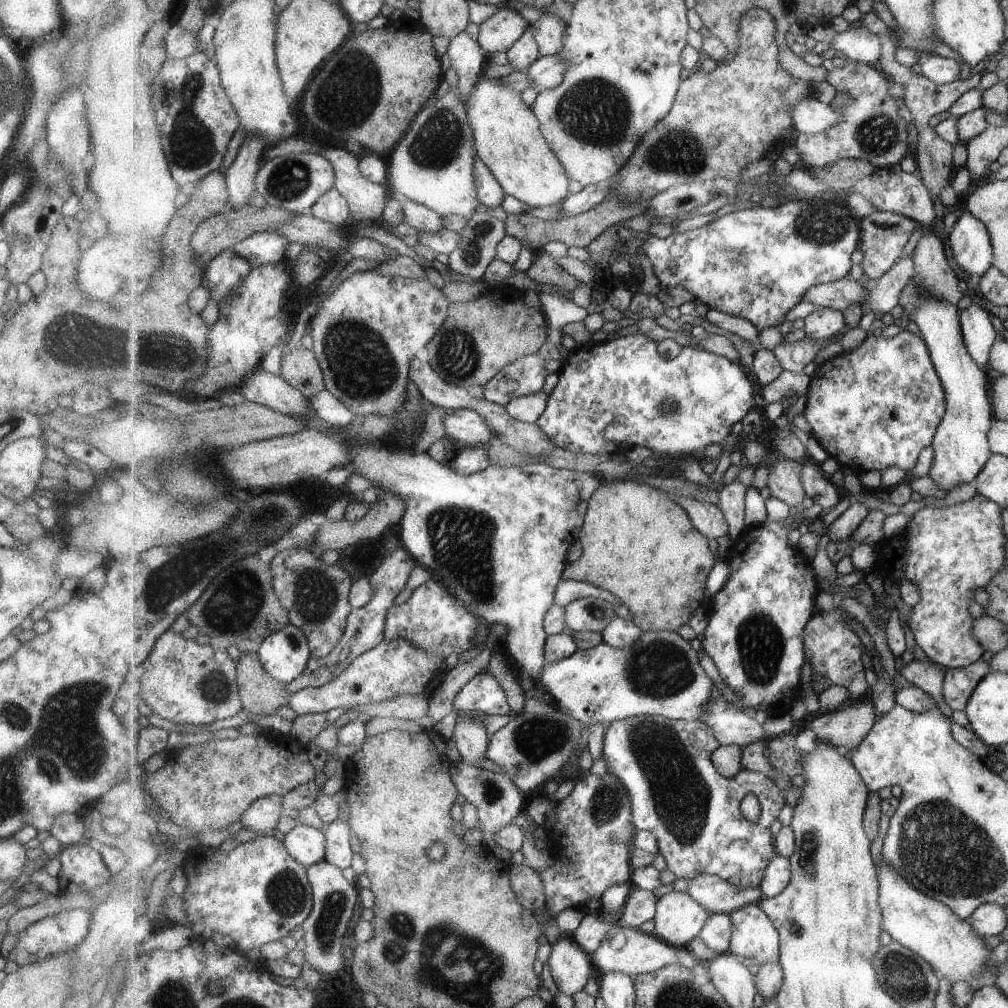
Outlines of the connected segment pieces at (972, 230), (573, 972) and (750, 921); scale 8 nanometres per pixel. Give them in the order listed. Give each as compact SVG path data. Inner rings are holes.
M966 207L948 235L954 259L963 271L981 278L994 261L994 248L988 226Z
M570 935L562 936L552 944L552 954L548 963L559 990L573 997L588 984L594 964L586 950L583 950Z
M755 903L733 911L734 935L730 952L755 961L755 967L780 962L780 932Z

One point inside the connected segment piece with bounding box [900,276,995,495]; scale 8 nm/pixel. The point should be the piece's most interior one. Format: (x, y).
(961, 446)

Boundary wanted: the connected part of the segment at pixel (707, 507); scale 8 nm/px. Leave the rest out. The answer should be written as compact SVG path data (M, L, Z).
M675 497L685 507L693 524L711 538L729 536L729 525L723 511L716 504L698 502L691 498Z

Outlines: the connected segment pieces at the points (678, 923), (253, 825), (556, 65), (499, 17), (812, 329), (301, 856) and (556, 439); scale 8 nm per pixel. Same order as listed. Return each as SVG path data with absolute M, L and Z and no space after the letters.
M672 891L658 900L657 914L654 918L655 928L651 934L674 947L688 949L689 942L693 938L700 936L711 916L710 910L707 910L700 902L697 902L689 893Z
M271 795L257 799L257 802L254 802L244 814L241 824L258 835L270 835L274 832L274 828L277 828L279 820L287 813L283 795Z
M559 55L539 57L528 69L528 75L534 80L533 88L538 92L559 86L569 70L569 63Z
M505 4L489 20L479 25L478 39L489 56L506 53L529 28L514 6Z
M820 307L805 317L804 338L818 345L828 345L843 338L849 329L844 312Z
M298 822L284 840L289 854L303 866L310 867L325 860L325 834L319 829Z
M635 328L615 339L573 348L559 373L560 381L536 425L559 447L581 457L619 454L644 446L653 453L661 452L672 458L704 461L703 450L711 444L719 444L720 438L739 428L745 415L759 403L760 386L740 363L690 346L682 347L680 353L669 360L659 354L657 343Z

